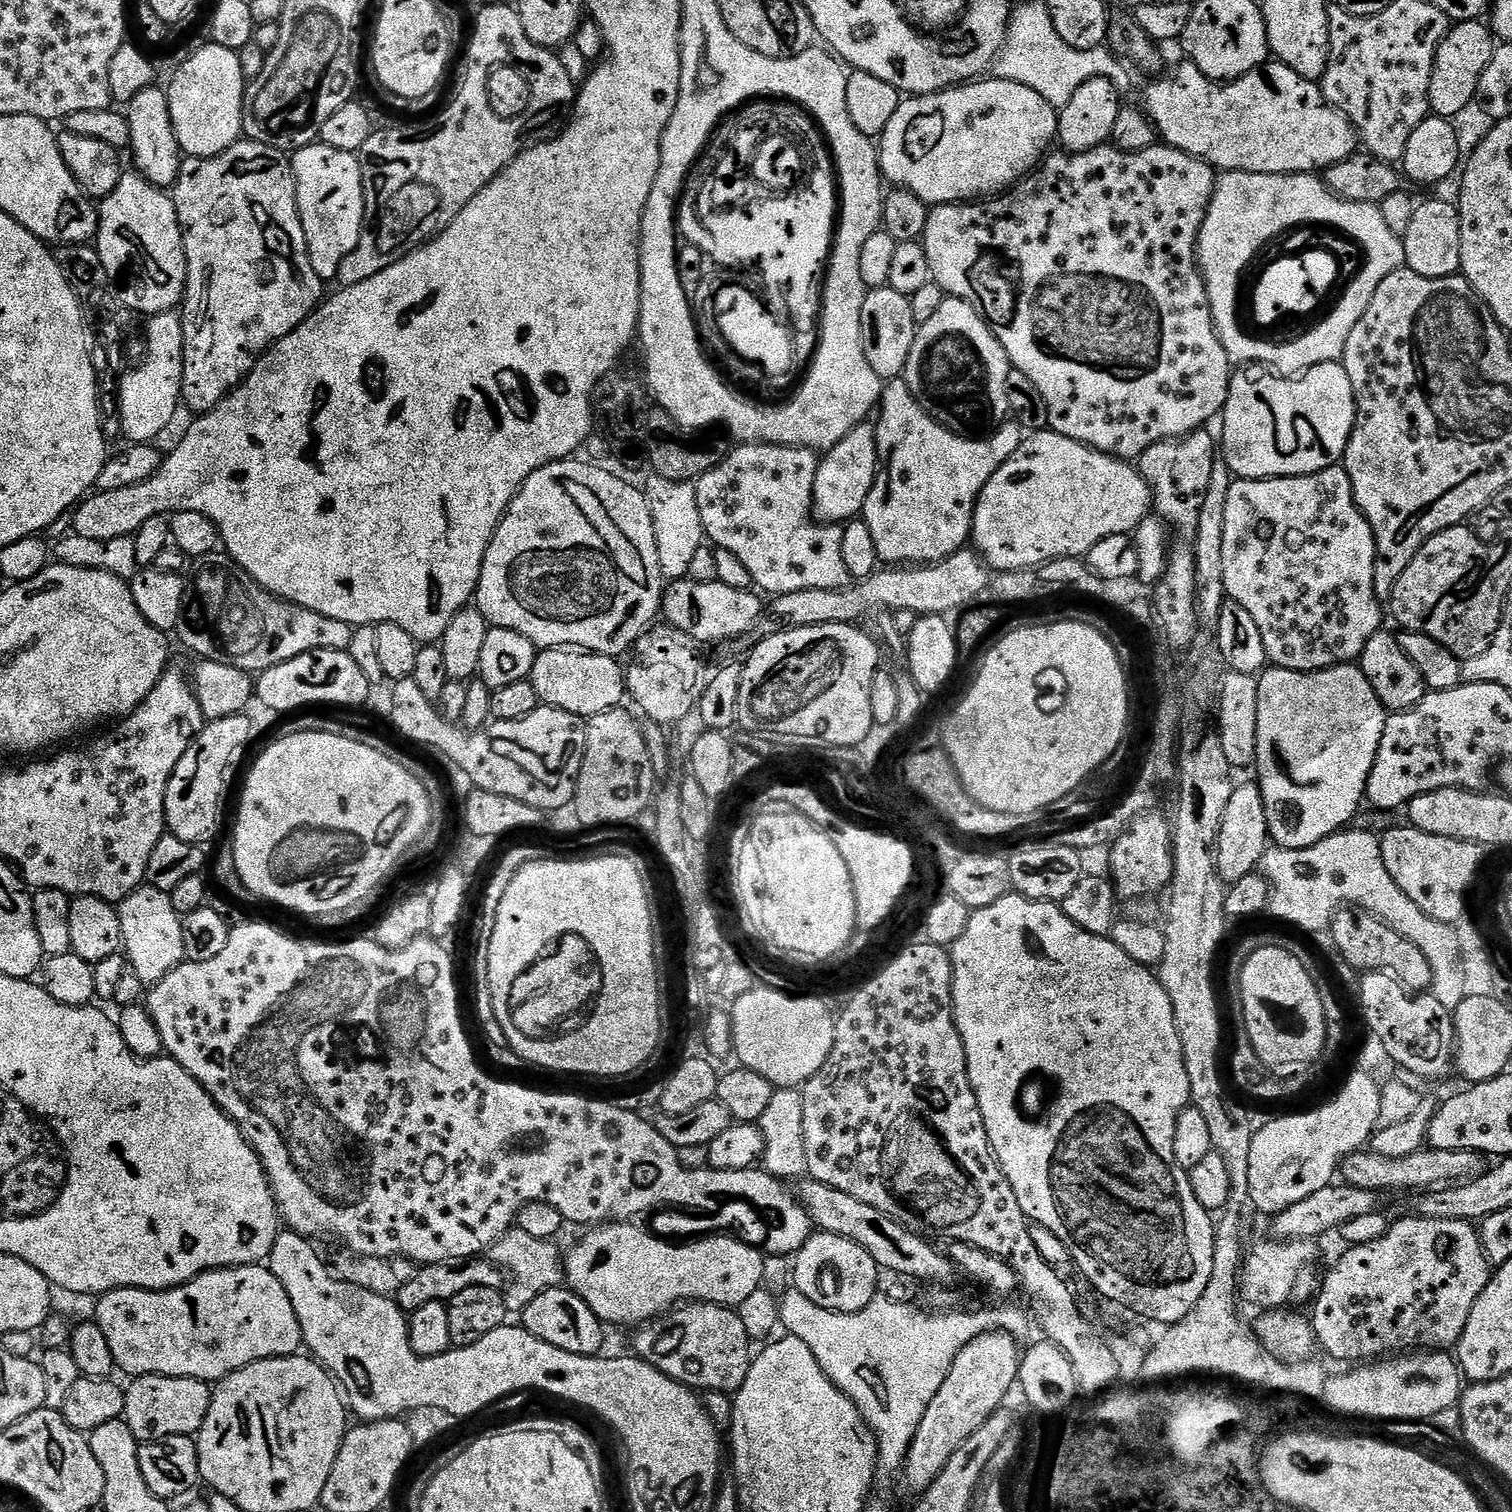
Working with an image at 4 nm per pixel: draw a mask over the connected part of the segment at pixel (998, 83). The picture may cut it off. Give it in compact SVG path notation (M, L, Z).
M980 78L975 82L965 82L945 88L943 92L931 92L929 96L908 96L901 99L898 110L894 110L894 118L890 118L890 126L886 126L884 135L879 137L880 174L887 183L889 180L892 186L914 194L922 203L929 206L976 202L981 198L992 198L1023 180L1025 176L1029 175L1043 161L1046 153L1053 147L1051 144L1054 144L1054 141L1057 139L1057 119L1057 109L1052 108L1050 102L1046 102L1046 98L1042 98L1042 94L1034 94L1034 90L1030 90L1030 86L1022 86L1018 82L1010 82L1009 80Z

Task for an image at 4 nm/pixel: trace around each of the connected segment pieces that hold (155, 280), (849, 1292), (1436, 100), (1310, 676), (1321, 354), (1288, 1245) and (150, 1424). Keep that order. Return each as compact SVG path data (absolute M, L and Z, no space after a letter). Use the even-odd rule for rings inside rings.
M129 170L121 175L118 186L114 186L111 194L99 201L98 211L100 229L96 231L94 247L102 258L102 266L106 266L106 274L118 300L130 311L141 312L144 318L179 309L188 284L188 267L182 230L171 195L158 185L151 184L139 172Z
M817 1231L795 1253L790 1280L795 1291L806 1294L810 1302L818 1302L818 1306L826 1310L860 1312L876 1299L876 1283L880 1276L882 1272L876 1267L874 1258L870 1258L858 1242L850 1242L850 1238L842 1238L838 1234Z
M1462 20L1449 27L1438 46L1430 74L1428 107L1431 115L1451 118L1458 110L1465 109L1467 103L1476 100L1482 70L1490 66L1490 58L1497 47L1491 27L1480 20Z
M1355 663L1339 664L1333 668L1323 668L1317 672L1295 672L1294 670L1268 666L1265 667L1263 672L1259 673L1256 685L1258 686L1258 738L1256 742L1254 763L1256 776L1254 776L1254 780L1255 783L1260 785L1262 806L1266 812L1268 838L1277 848L1309 848L1318 842L1322 842L1322 838L1333 836L1334 833L1347 829L1361 811L1360 803L1363 805L1366 800L1370 770L1374 766L1378 746L1382 742L1386 709L1378 698L1378 694L1374 694L1374 686L1370 686L1366 674Z
M1220 172L1216 178L1216 189L1212 195L1208 213L1200 227L1200 236L1196 240L1196 263L1199 264L1200 272L1204 275L1212 321L1229 360L1240 366L1251 363L1267 366L1285 377L1292 378L1297 374L1308 372L1319 364L1343 361L1346 338L1350 338L1350 330L1354 330L1358 318L1366 314L1366 306L1370 306L1370 298L1374 298L1374 290L1378 290L1378 285L1382 283L1382 278L1386 278L1386 274L1394 274L1394 270L1405 267L1404 242L1398 234L1394 234L1394 230L1390 230L1390 226L1386 226L1379 204L1350 202L1340 196L1335 196L1324 185L1319 175L1283 176L1253 172Z
M1267 1239L1247 1249L1240 1270L1239 1295L1252 1304L1261 1304L1259 1307L1264 1310L1292 1306L1295 1300L1311 1301L1318 1284L1318 1272L1316 1276L1312 1269L1316 1264L1315 1243L1312 1240Z
M137 1376L131 1381L132 1385L124 1388L124 1421L130 1426L130 1430L134 1434L137 1442L147 1442L149 1440L161 1440L162 1438L170 1438L171 1436L190 1436L195 1437L199 1432L202 1422L206 1422L206 1414L210 1410L210 1402L212 1401L213 1389L209 1387L205 1381L195 1380L194 1378L178 1378L177 1376Z

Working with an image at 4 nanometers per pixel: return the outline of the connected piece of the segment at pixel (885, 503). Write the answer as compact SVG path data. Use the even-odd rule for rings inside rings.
M902 378L887 381L884 392L880 395L878 411L874 416L874 427L876 430L876 450L878 454L879 467L876 470L876 481L870 490L870 498L866 498L866 506L862 518L866 526L870 526L870 535L874 538L874 550L878 550L880 564L884 566L919 566L921 564L937 564L939 560L945 560L961 551L969 543L972 533L972 511L976 508L976 500L984 488L986 482L1000 469L1004 463L1018 450L1022 439L1022 429L1015 422L1005 422L995 432L985 435L983 438L962 436L958 432L952 432L949 428L941 426L929 412L922 410L922 406L910 394L910 388L906 386Z

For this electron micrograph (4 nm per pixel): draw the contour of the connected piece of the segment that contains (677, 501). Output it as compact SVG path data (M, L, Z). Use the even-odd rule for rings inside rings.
M652 474L646 480L646 495L654 522L654 542L658 542L658 566L665 581L685 579L694 554L706 544L702 514L698 514L695 483L674 482Z

